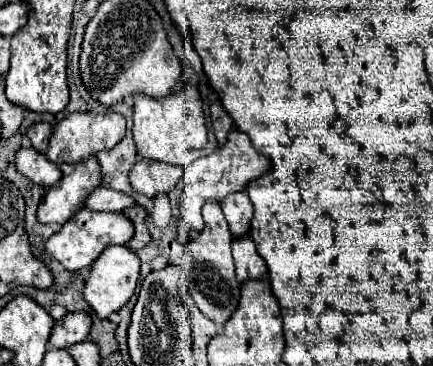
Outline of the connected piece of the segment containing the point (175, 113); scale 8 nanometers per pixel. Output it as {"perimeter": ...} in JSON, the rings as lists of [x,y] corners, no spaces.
{"perimeter":[[[194,76],[188,80],[182,88],[180,94],[172,92],[168,98],[150,98],[144,94],[134,96],[134,126],[132,126],[132,138],[136,144],[136,152],[142,158],[164,162],[164,164],[174,164],[174,166],[188,166],[190,162],[190,150],[200,150],[208,144],[206,138],[206,122],[204,122],[204,112],[202,112],[202,102],[192,100],[190,88],[198,90],[198,78]]]}

